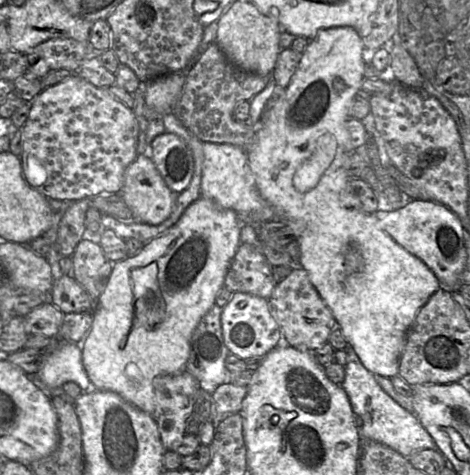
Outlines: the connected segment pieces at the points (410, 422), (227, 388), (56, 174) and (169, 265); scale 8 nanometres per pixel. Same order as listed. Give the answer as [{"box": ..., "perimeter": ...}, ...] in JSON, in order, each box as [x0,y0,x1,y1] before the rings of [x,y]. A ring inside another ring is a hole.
[{"box":[341,346,439,458],"perimeter":[[[348,346],[346,352],[345,379],[341,387],[345,390],[356,416],[361,440],[374,440],[406,458],[422,449],[439,451],[433,438],[421,425],[416,415],[402,408],[383,391],[374,375],[363,366],[355,350]]]},{"box":[210,381,248,424],"perimeter":[[[229,381],[218,386],[211,395],[210,420],[217,424],[230,414],[241,413],[247,391],[248,387],[237,386]]]},{"box":[21,75,139,201],"perimeter":[[[79,75],[43,89],[30,105],[21,155],[29,186],[48,199],[66,201],[120,193],[126,169],[138,155],[139,126],[132,109]]]},{"box":[80,197,241,415],"perimeter":[[[199,197],[167,232],[145,243],[140,253],[113,263],[107,284],[94,303],[89,332],[80,344],[83,366],[93,388],[115,392],[128,403],[153,415],[156,410],[153,379],[186,370],[193,332],[224,286],[228,268],[241,244],[241,228],[235,211]],[[128,363],[134,363],[140,370],[136,381],[127,376]]]}]

